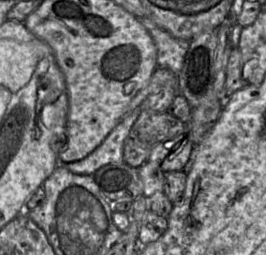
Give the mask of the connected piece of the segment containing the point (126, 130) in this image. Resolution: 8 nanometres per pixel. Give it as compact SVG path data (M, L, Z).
M138 106L127 114L107 135L104 141L84 159L64 163L59 161L57 167L65 167L79 175L93 175L98 169L108 164L122 164L124 142L141 113Z

